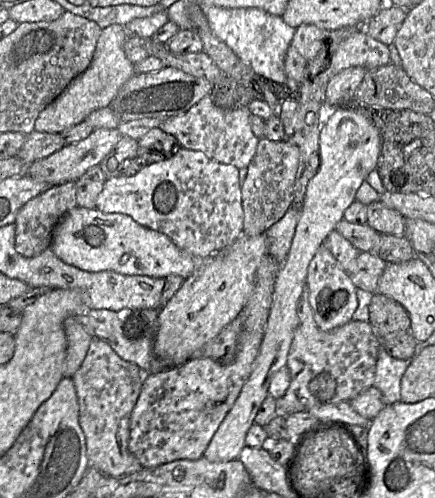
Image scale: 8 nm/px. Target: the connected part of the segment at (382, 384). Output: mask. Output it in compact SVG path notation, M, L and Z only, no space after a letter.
M380 338L373 386L381 392L385 405L400 401L401 379L412 359L413 357L406 360L393 358L384 349Z

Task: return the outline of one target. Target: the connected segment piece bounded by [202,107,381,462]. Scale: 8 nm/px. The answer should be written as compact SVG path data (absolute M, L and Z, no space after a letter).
M336 107L326 114L319 137L320 166L306 187L292 245L275 280L273 302L255 364L232 408L202 455L208 461L238 459L242 448L246 446L246 434L254 423L261 403L269 395L271 379L278 370L286 366L289 348L299 324L297 303L306 288L309 263L336 224L343 220L344 211L355 200L356 192L367 175L377 169L380 150L380 133L363 112Z

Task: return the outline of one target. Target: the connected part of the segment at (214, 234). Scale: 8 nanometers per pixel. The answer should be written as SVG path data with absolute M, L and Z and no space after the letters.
M184 147L171 158L150 163L133 176L108 178L96 209L127 214L140 225L165 234L181 250L197 258L207 258L243 235L239 169Z

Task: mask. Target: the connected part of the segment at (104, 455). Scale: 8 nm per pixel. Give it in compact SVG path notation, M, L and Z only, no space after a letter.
M92 338L78 370L71 377L79 404L79 425L85 436L86 455L89 467L113 478L123 477L140 471L143 467L129 451L130 416L141 390L144 374L140 368L119 357L103 340Z

